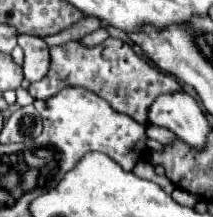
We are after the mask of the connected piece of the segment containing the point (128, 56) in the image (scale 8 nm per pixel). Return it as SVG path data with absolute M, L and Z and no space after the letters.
M110 36L94 48L86 48L80 42L52 46L50 56L52 56L52 62L50 62L48 74L42 80L30 84L30 88L28 88L32 98L46 100L66 86L80 86L80 88L86 88L86 90L98 94L100 98L104 98L116 112L124 112L130 118L146 124L148 122L146 110L158 96L184 92L174 76L160 72L154 64L140 58L132 50L132 46L120 38Z

